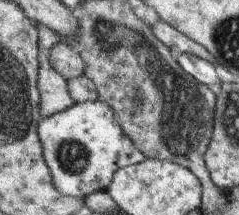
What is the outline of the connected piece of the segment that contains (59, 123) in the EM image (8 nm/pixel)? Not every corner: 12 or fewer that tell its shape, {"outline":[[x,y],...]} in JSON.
{"outline":[[97,98],[41,118],[52,184],[83,199],[146,159]]}

